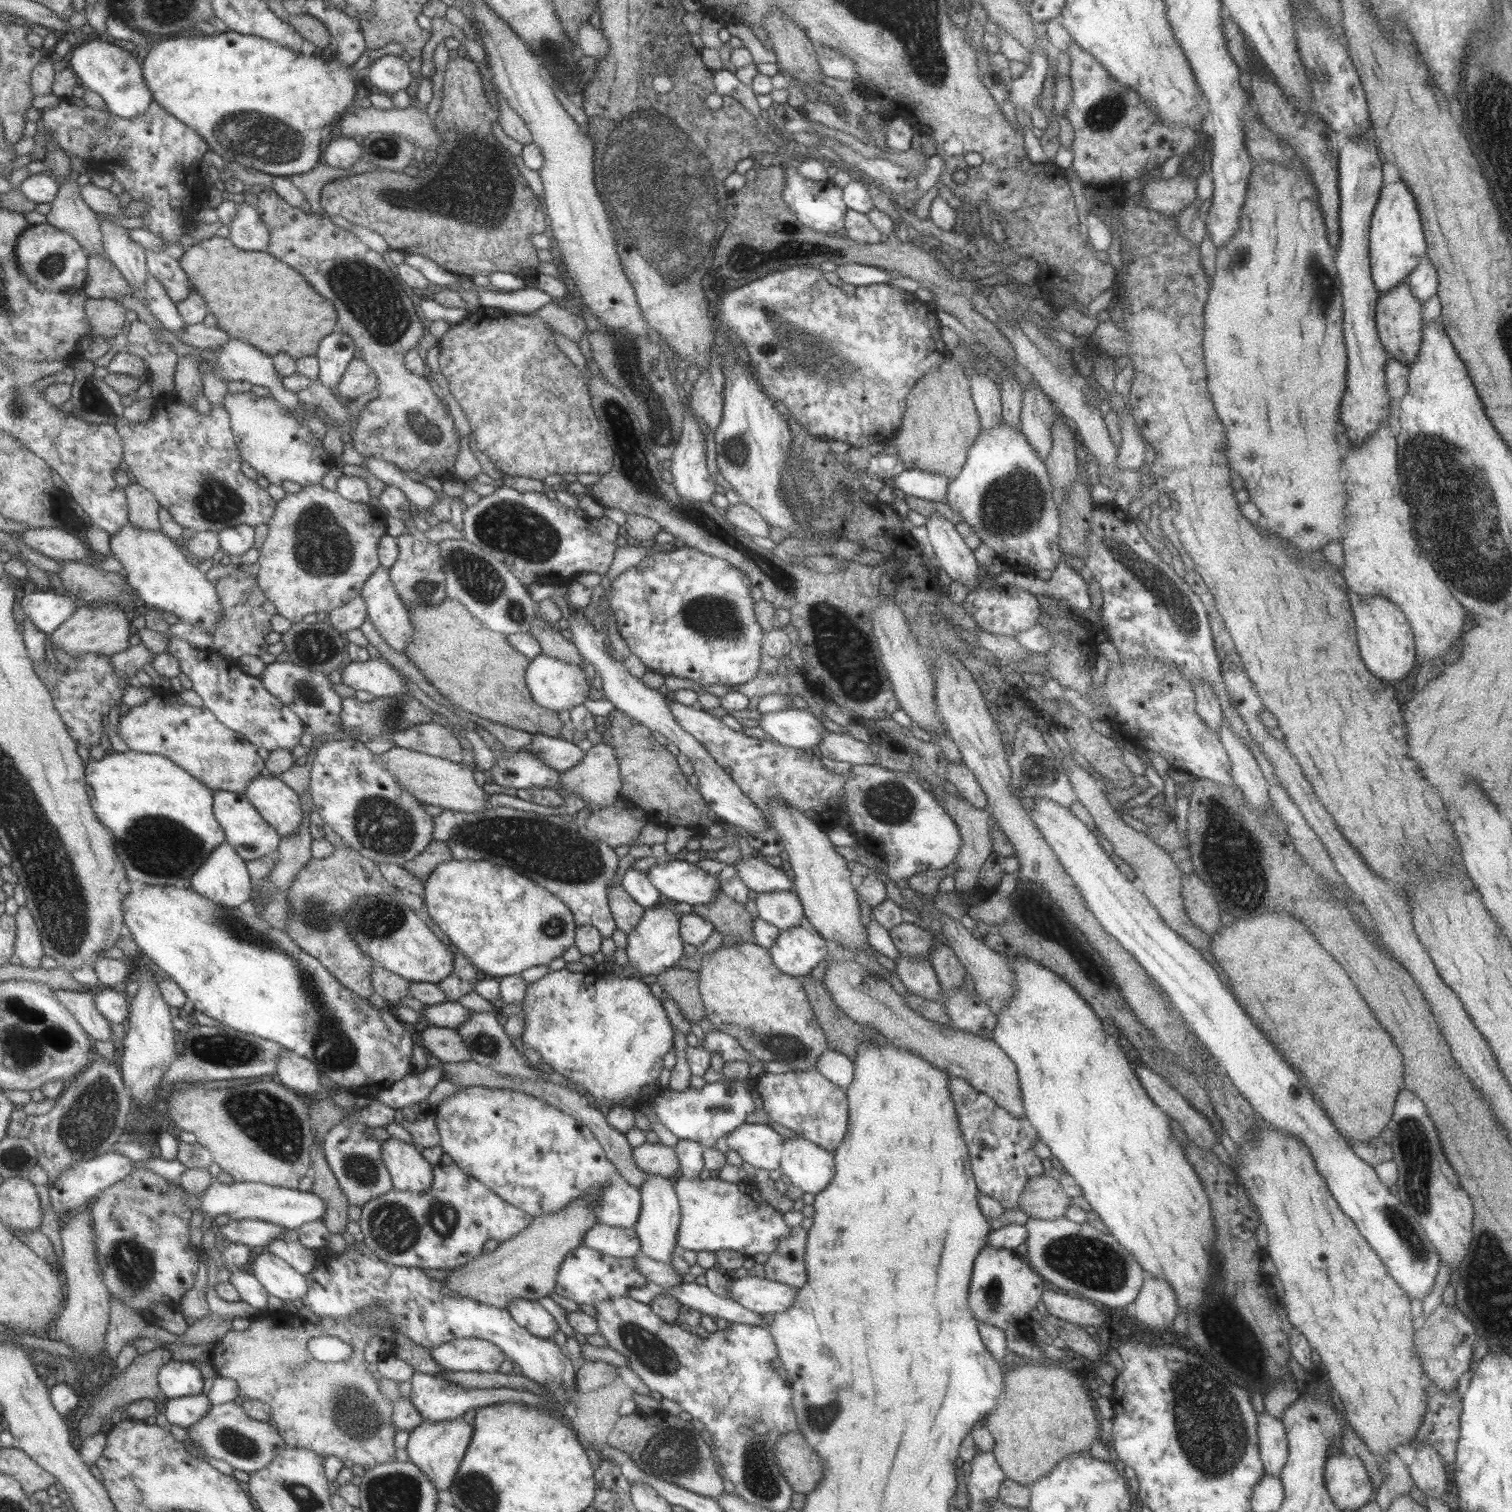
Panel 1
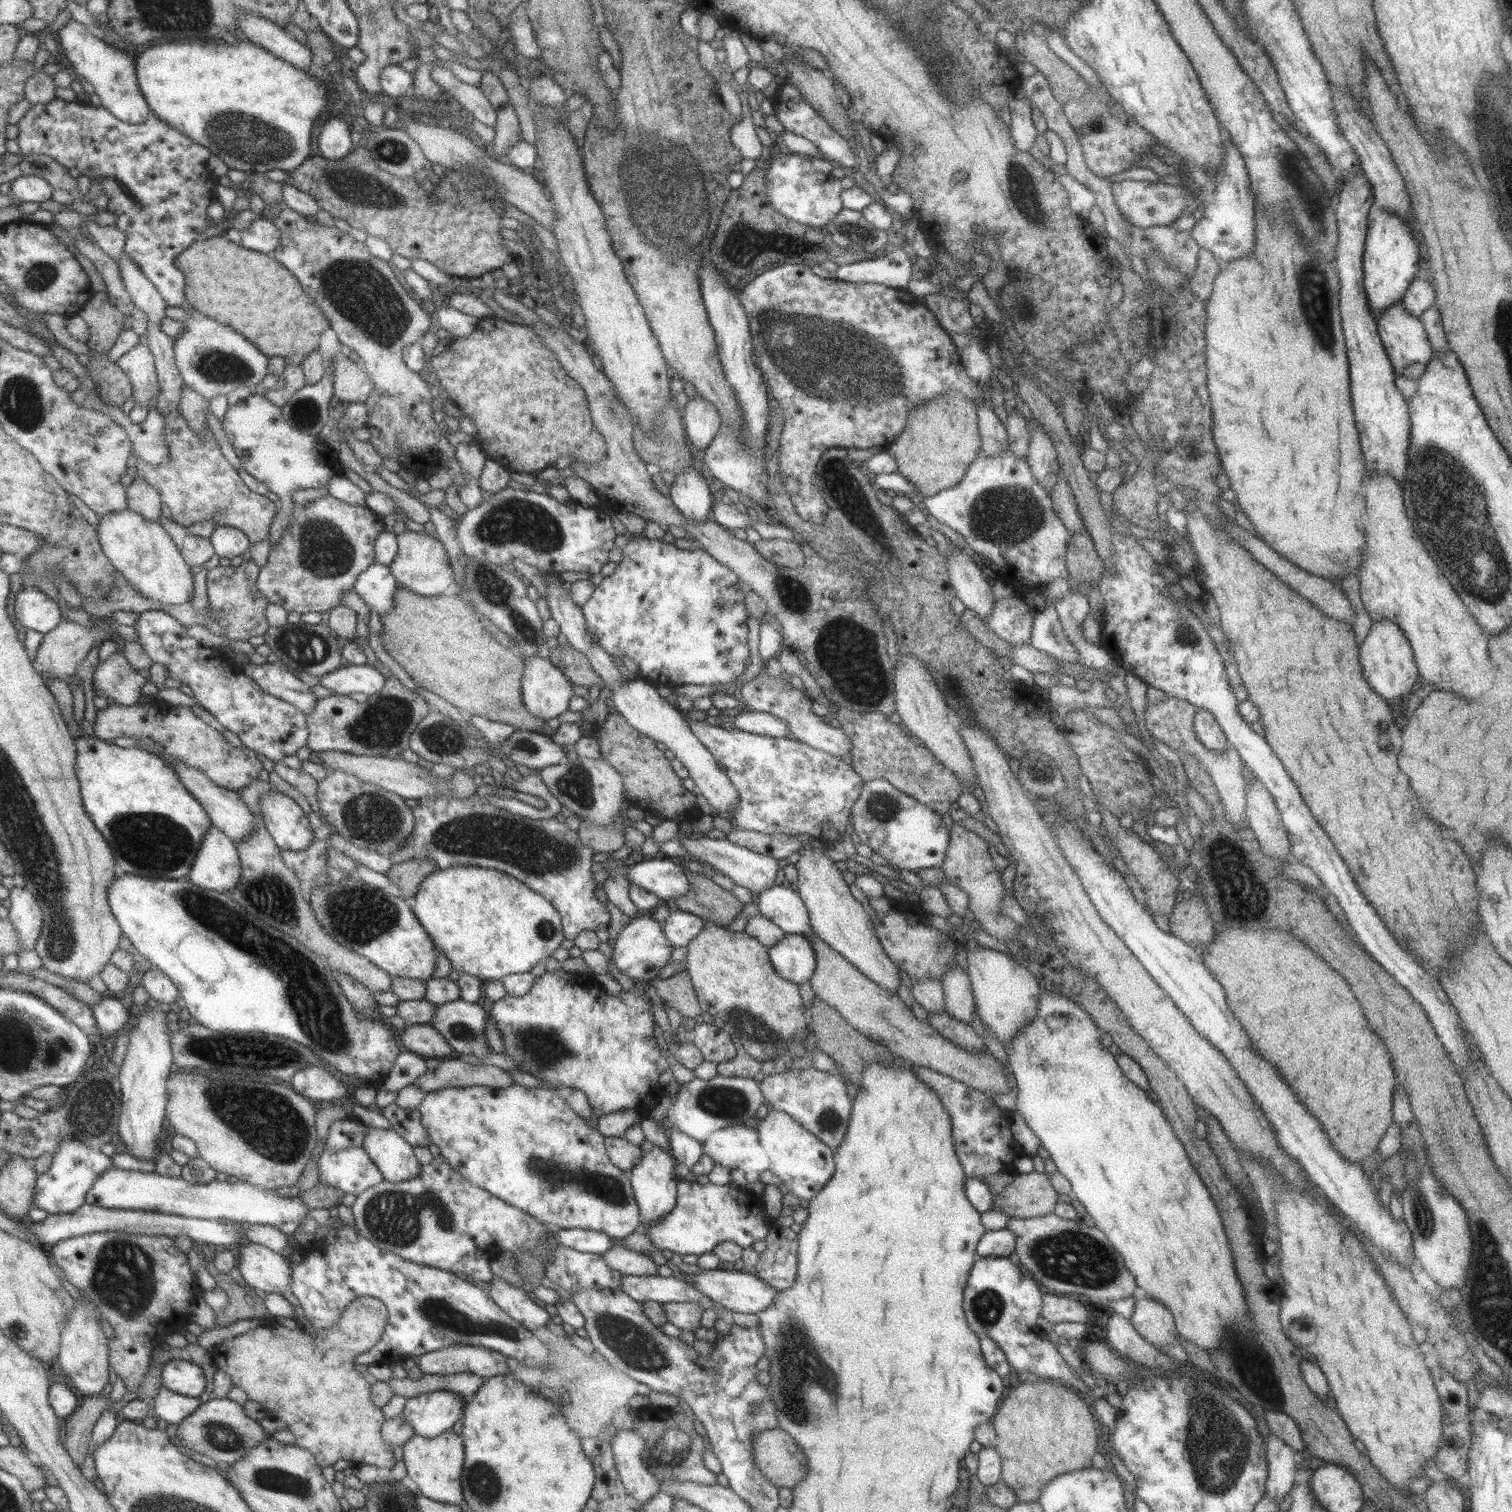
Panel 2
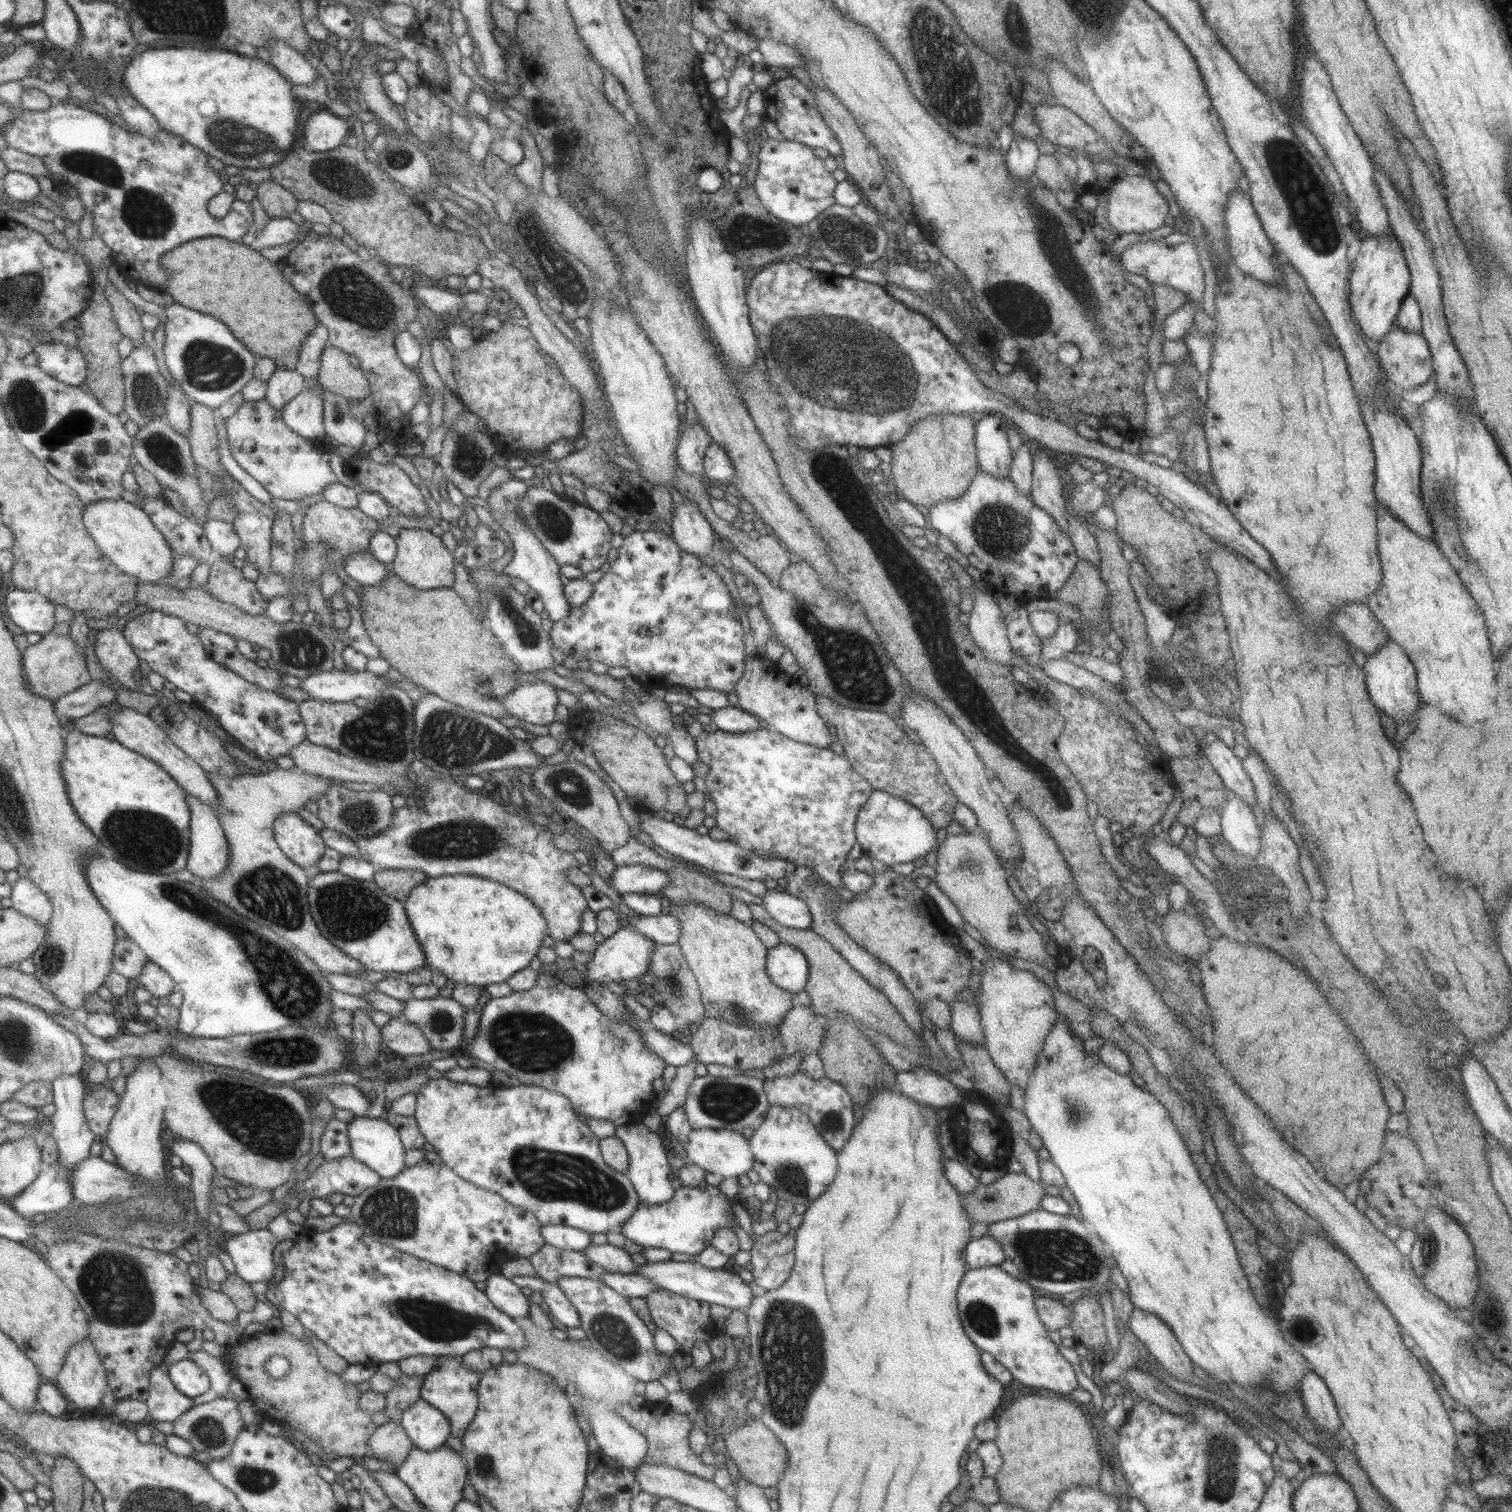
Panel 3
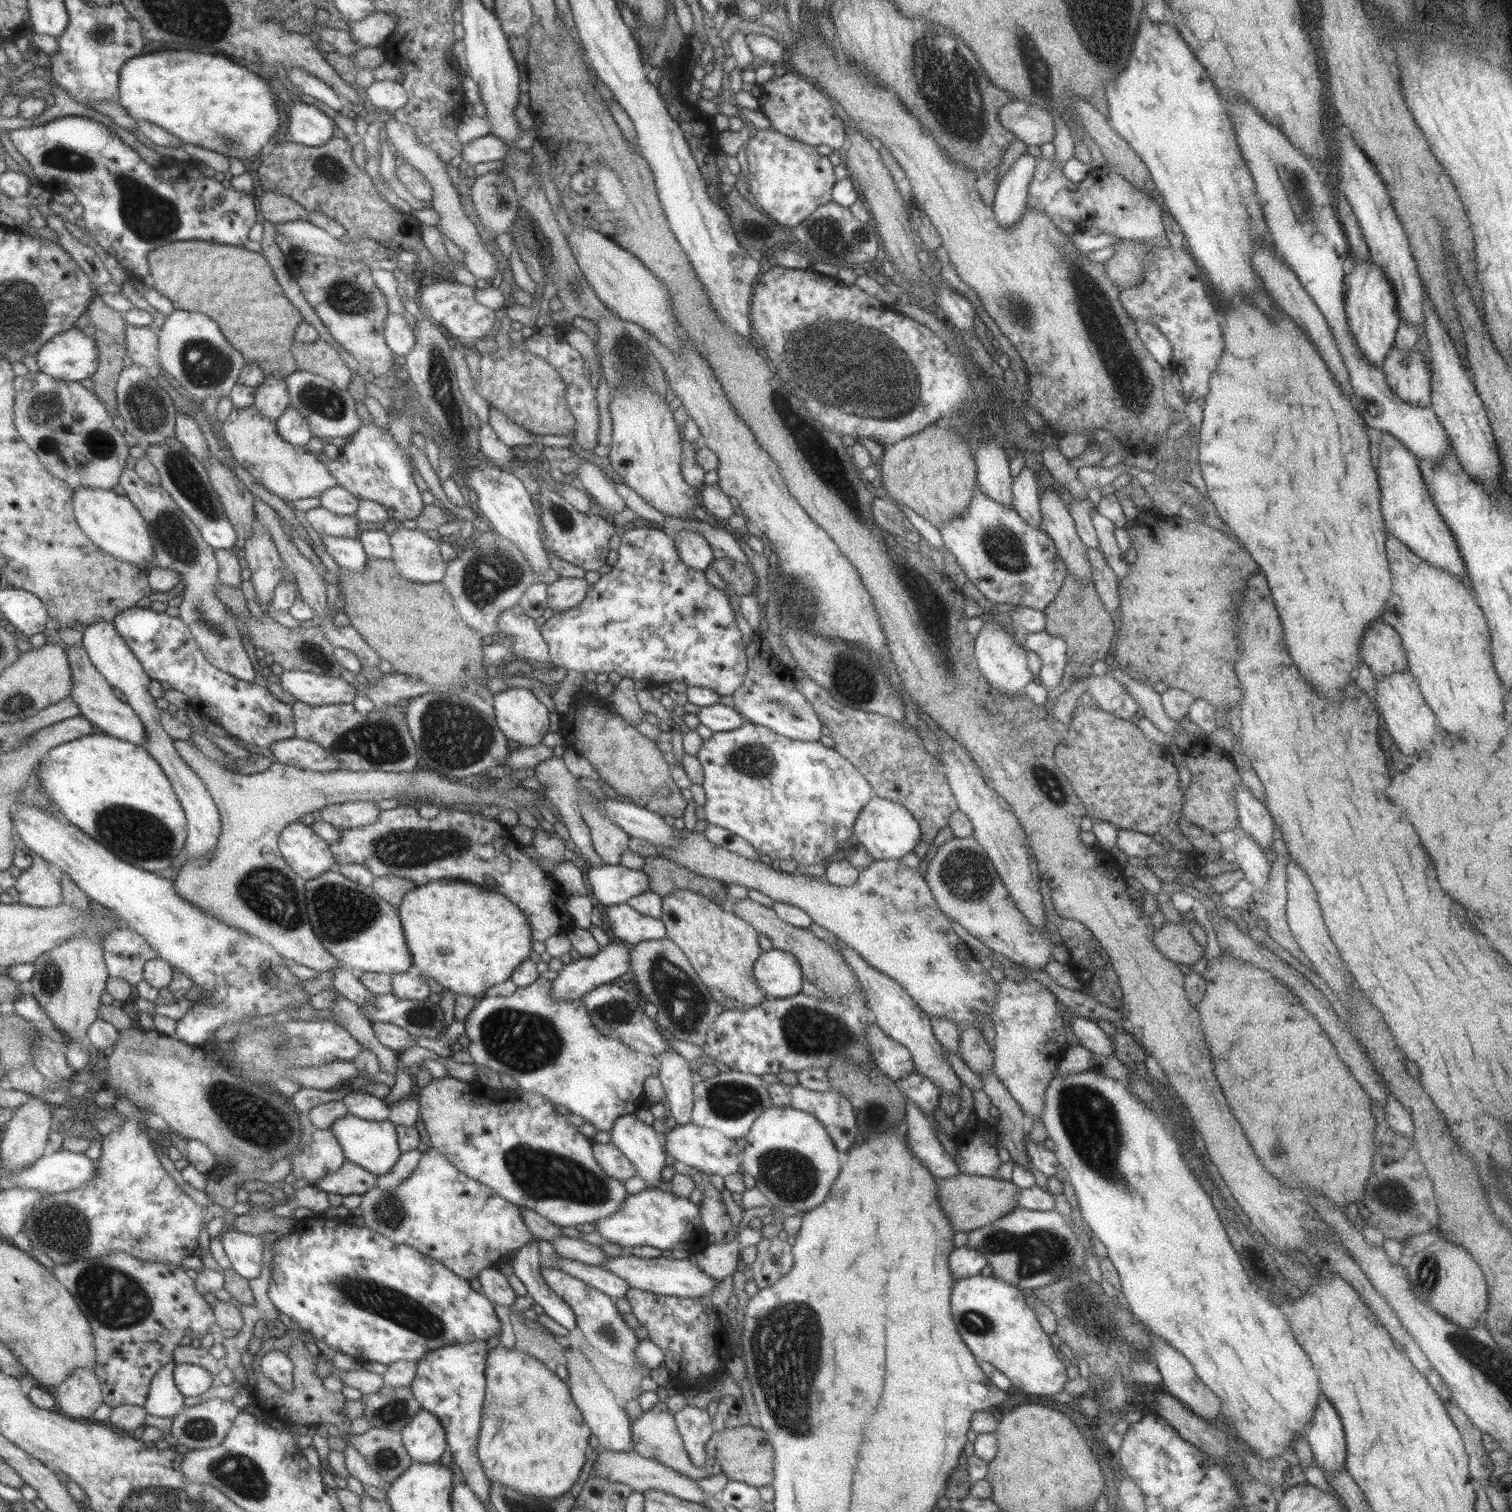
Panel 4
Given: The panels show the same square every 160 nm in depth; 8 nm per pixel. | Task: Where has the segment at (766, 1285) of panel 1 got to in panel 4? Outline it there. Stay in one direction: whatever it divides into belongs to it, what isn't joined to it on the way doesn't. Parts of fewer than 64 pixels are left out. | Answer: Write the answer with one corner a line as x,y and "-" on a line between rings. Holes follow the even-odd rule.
627,1251
609,1257
601,1266
622,1278
627,1286
653,1294
663,1296
677,1296
679,1298
711,1298
710,1292
718,1283
701,1272
695,1262
687,1259
673,1259
672,1257
643,1258
633,1256

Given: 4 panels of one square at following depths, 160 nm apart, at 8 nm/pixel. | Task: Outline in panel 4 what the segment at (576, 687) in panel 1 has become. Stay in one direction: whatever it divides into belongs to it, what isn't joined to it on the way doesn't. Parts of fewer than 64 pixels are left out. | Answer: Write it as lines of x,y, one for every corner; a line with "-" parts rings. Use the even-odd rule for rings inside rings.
503,690
494,694
490,703
498,730
513,747
535,746
549,730
549,712
530,690

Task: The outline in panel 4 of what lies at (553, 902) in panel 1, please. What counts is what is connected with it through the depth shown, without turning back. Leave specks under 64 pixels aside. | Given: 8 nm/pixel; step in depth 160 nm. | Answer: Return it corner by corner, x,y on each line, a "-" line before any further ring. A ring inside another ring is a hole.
458,879
434,880
406,892
397,907
412,971
421,978
435,980
454,995
484,995
490,986
507,980
513,969
529,956
533,940
523,913
487,886
480,887

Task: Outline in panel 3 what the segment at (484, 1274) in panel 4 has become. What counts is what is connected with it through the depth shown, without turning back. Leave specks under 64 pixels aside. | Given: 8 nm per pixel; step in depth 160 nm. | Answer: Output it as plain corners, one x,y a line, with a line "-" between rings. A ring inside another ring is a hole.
499,1272
488,1276
485,1284
483,1292
496,1310
511,1318
528,1316
529,1302
512,1279
503,1277

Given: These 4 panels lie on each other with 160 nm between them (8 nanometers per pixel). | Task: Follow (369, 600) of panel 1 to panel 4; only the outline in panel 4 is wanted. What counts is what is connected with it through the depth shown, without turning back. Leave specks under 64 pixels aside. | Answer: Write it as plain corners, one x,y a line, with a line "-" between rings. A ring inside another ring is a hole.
320,535
320,538
323,548
339,568
345,568
349,572
361,572
365,568
368,557
358,539
343,536
333,538
329,535

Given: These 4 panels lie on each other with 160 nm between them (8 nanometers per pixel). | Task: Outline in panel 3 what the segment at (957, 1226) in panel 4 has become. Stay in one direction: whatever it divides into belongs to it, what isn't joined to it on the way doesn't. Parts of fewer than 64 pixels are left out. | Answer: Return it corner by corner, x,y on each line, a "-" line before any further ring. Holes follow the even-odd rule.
1006,1172
988,1185
979,1183
968,1193
960,1193
960,1203
970,1224
991,1224
1007,1218
1015,1218
1030,1210
1039,1209
1039,1199
1045,1195
1044,1184
1033,1182
1023,1173

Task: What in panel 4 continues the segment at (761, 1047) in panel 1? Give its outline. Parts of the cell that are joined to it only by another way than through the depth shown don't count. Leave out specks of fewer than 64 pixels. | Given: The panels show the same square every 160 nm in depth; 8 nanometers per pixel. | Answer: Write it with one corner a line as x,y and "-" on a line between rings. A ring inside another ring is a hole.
687,889
671,891
661,897
661,922
666,930
666,937
671,939
687,957
690,965
698,974
700,981
709,989
711,996
723,1009
743,1010
758,1005
768,997
755,984
752,966
755,959
762,953
758,945
758,932
748,922
722,909
706,896

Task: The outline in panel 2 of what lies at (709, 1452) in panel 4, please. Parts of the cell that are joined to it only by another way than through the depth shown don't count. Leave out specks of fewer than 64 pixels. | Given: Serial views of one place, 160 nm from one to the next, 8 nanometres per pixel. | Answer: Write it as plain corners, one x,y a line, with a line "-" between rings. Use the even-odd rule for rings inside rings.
778,1428
753,1433
750,1453
754,1466
777,1487
794,1487
808,1469
801,1447

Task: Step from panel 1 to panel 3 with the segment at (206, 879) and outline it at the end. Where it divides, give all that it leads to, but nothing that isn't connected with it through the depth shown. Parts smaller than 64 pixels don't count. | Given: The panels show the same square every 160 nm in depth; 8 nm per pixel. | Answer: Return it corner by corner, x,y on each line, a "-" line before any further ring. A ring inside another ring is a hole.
185,792
189,814
189,848
186,869
199,879
213,878
226,867
229,847
218,816
207,803

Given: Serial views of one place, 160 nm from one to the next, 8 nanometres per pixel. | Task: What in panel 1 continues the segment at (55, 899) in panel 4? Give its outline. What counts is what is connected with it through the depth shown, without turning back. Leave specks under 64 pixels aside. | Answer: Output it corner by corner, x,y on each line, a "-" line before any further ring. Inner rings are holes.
27,905
20,907
14,917
18,924
16,956
21,960
21,964
39,968
41,958
46,955
40,926

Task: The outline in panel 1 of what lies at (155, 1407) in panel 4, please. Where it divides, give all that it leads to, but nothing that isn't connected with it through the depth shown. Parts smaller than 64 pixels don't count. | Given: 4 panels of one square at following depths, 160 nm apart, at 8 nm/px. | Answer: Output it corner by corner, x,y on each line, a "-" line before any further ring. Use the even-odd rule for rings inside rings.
203,1394
164,1398
163,1403
163,1414
168,1426
175,1424
183,1428
199,1421
211,1406
208,1398

